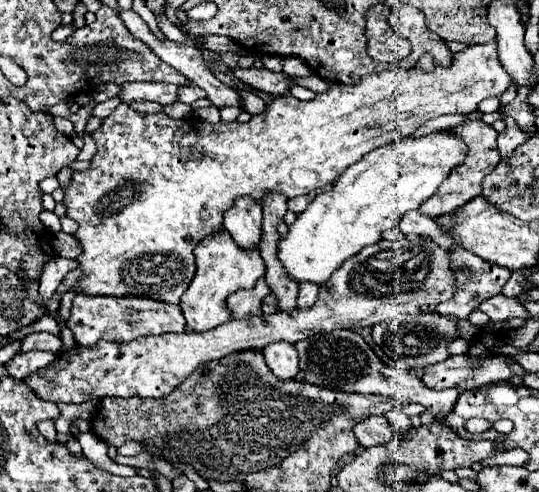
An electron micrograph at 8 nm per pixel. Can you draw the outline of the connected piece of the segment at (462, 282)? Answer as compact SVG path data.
M456 246L450 252L452 258L452 270L456 274L456 292L448 302L442 302L436 312L440 314L456 314L458 318L466 318L470 312L478 310L478 304L494 294L500 294L504 284L510 278L510 270L504 270L504 266L492 266L492 262L464 250L462 246Z

